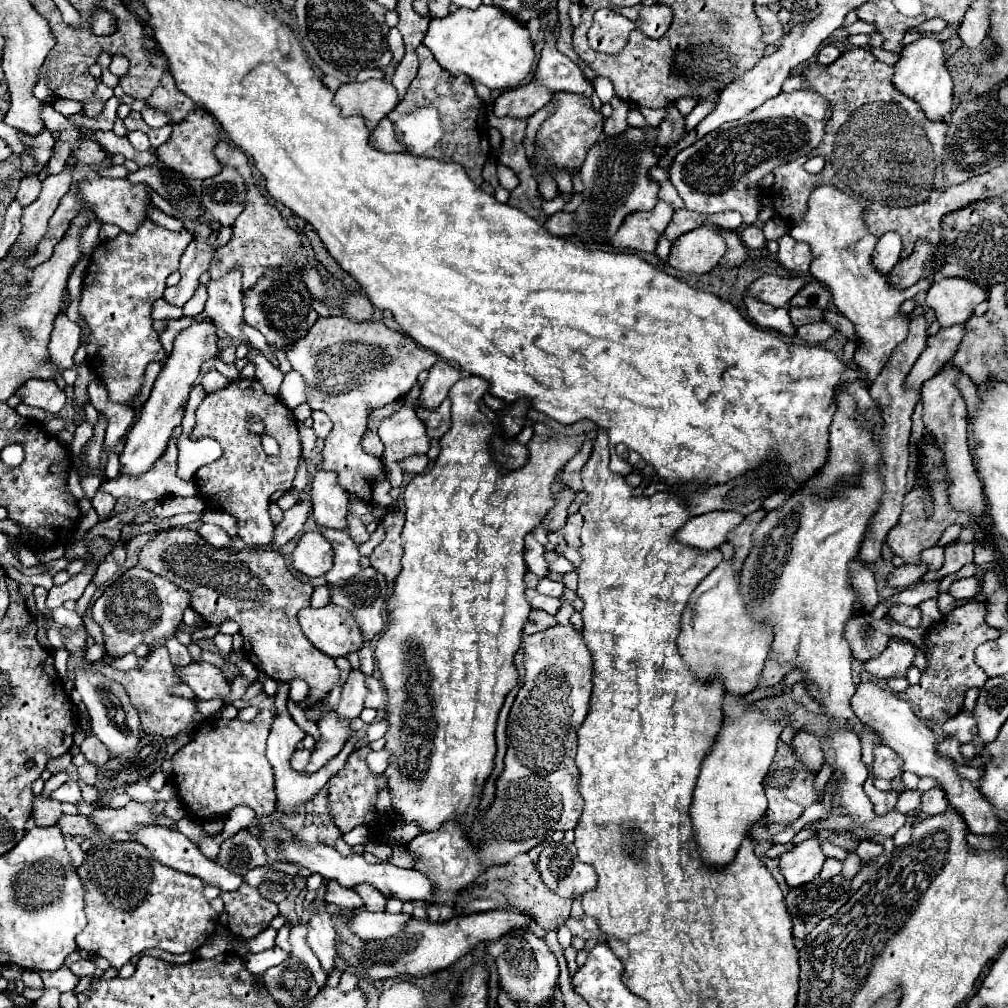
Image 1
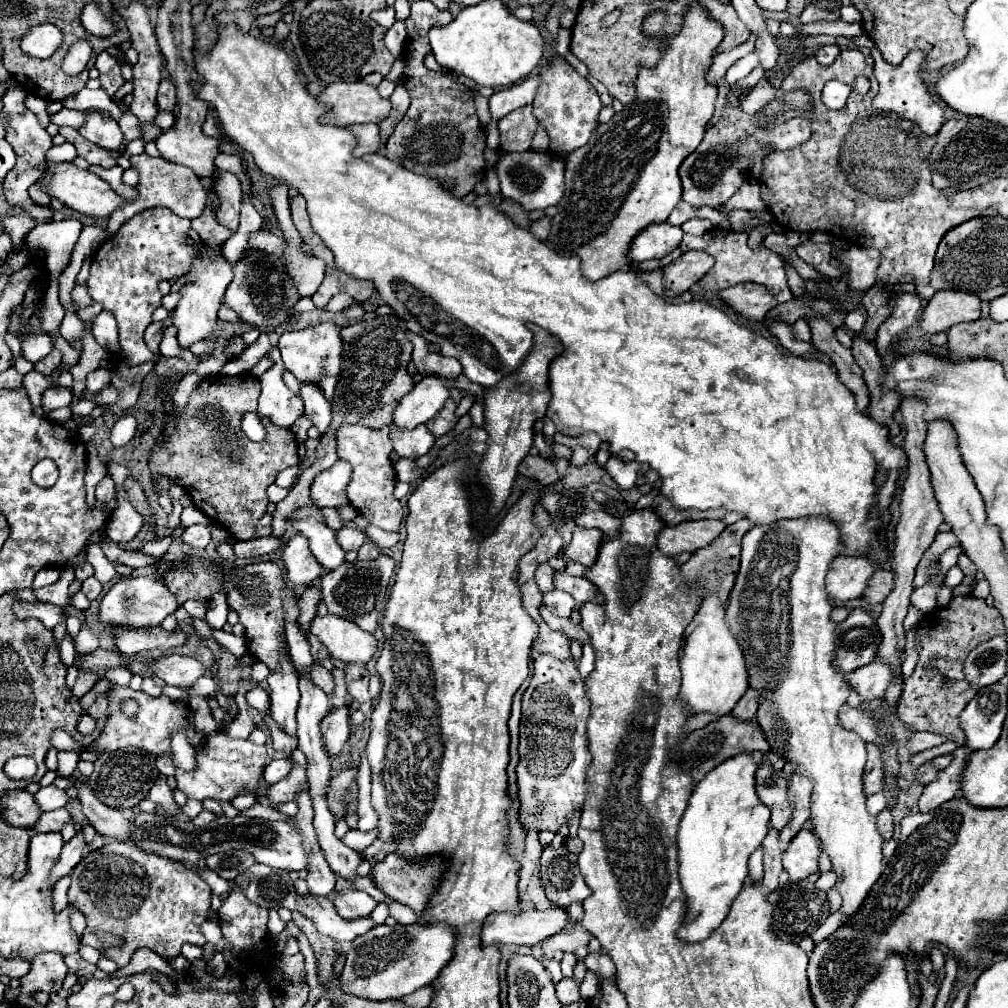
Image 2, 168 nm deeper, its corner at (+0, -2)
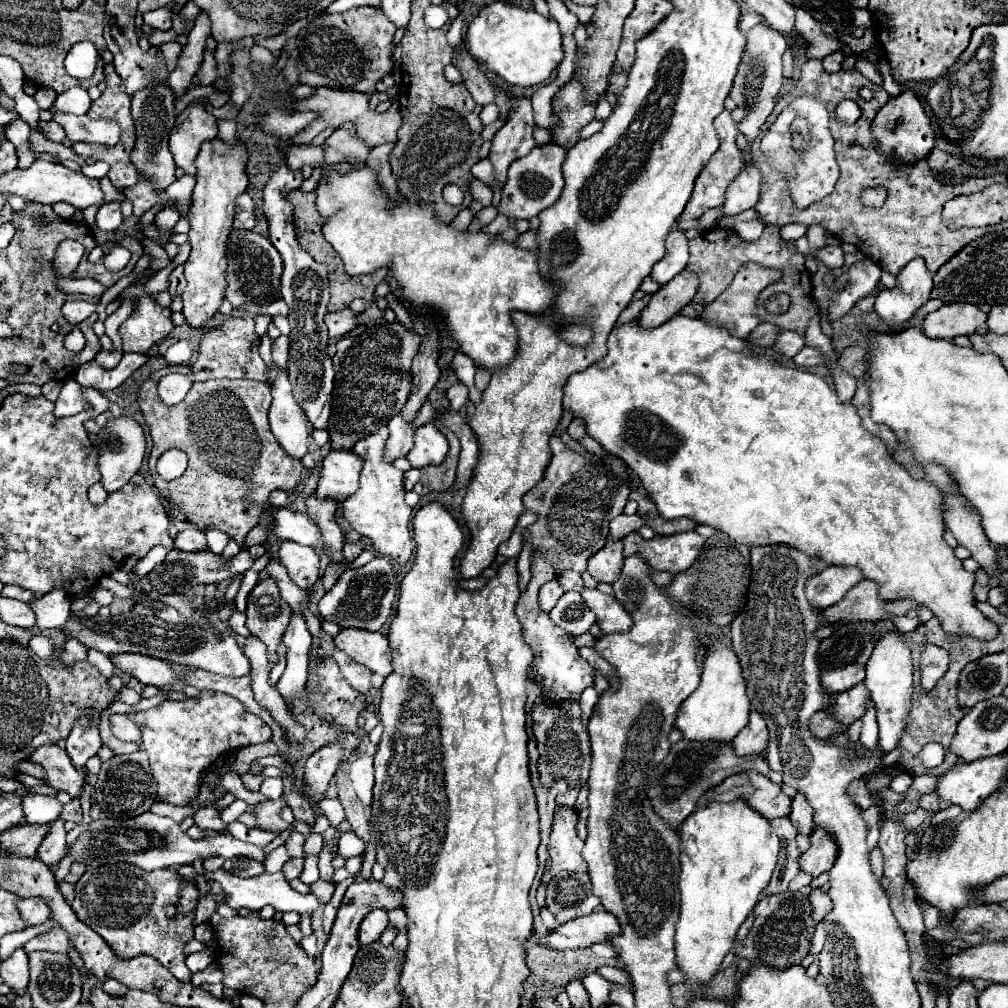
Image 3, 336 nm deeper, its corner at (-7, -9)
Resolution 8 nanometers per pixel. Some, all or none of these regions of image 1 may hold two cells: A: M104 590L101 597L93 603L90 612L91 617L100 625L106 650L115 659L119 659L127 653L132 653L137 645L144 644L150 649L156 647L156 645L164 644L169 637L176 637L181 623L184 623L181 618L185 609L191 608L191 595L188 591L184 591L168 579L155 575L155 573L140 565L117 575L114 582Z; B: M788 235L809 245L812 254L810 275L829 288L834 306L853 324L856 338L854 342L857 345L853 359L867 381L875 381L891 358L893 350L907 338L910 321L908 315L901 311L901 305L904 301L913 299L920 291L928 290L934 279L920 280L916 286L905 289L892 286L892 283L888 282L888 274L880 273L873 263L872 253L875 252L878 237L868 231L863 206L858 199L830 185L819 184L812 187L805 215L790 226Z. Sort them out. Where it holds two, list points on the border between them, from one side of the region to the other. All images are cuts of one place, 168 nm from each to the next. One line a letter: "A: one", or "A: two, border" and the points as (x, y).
A: one
B: one

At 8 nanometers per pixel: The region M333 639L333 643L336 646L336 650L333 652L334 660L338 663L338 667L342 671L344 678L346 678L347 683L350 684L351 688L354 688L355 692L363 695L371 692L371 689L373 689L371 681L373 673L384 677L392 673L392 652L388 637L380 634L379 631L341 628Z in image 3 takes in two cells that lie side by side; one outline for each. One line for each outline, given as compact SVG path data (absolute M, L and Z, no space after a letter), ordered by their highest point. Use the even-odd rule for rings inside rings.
M341 628L333 639L337 650L366 666L372 673L384 677L392 673L392 652L388 637L379 631Z
M335 650L333 652L334 660L338 663L338 667L347 683L351 688L354 688L355 692L359 694L367 695L373 689L373 683L371 681L373 673L370 669L366 668L362 664L350 659L341 650Z

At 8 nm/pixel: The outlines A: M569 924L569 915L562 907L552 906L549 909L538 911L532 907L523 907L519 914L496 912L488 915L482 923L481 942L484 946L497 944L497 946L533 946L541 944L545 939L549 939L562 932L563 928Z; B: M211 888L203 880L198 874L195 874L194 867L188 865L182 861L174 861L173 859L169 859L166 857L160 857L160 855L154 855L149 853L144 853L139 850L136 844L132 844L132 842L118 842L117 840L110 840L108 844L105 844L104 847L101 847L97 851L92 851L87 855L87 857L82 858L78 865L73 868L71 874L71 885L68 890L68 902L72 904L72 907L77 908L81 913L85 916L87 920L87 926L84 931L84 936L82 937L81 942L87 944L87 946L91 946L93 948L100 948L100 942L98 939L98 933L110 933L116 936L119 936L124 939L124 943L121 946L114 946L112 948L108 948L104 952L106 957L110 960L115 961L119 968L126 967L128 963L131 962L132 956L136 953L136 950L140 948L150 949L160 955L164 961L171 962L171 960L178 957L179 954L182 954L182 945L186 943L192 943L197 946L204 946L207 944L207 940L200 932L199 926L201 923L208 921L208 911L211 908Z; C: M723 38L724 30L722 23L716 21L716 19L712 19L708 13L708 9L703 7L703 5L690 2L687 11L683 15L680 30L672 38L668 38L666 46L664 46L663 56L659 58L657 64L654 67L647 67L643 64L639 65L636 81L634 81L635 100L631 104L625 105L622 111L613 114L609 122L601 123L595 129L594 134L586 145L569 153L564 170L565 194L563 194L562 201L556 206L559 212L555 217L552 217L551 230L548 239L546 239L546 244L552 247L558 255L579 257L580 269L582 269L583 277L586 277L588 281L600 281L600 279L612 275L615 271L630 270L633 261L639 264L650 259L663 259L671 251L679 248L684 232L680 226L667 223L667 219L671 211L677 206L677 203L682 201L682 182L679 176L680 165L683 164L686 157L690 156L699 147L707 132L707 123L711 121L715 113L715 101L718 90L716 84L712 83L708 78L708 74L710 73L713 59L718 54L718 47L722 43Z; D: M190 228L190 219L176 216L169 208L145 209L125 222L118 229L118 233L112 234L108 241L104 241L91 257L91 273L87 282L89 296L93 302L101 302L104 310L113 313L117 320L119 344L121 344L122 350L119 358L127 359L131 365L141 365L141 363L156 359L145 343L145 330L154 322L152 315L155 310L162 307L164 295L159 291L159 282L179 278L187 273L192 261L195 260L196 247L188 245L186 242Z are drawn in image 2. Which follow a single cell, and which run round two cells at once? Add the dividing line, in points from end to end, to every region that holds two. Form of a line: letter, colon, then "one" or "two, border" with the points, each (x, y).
A: one
B: one
C: two, border (666, 222), (649, 224), (631, 242), (628, 256), (632, 261)
D: one

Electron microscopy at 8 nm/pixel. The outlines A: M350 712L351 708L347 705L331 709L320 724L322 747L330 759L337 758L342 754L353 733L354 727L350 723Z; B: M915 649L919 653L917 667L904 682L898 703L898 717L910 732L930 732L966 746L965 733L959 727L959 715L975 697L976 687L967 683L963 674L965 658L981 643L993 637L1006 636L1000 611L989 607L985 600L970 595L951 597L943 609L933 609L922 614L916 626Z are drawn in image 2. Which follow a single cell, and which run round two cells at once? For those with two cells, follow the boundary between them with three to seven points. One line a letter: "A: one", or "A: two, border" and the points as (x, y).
A: one
B: one

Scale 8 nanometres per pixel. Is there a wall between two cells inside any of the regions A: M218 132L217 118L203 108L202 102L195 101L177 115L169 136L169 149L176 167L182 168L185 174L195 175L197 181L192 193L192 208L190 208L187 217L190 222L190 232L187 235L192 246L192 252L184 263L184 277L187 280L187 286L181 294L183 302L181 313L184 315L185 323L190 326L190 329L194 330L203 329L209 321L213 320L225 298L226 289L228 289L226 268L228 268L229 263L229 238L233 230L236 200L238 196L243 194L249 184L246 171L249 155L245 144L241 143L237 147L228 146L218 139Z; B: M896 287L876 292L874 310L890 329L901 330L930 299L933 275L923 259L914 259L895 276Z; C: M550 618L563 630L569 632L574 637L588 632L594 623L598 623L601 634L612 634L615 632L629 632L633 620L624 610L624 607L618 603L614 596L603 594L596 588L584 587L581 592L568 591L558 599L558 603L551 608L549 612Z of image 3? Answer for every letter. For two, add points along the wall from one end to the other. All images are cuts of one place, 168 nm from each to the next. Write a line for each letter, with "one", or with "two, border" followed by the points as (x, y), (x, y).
A: two, border (216, 137), (207, 141), (200, 148), (194, 160), (195, 174)
B: one
C: two, border (579, 592), (581, 600), (597, 621)

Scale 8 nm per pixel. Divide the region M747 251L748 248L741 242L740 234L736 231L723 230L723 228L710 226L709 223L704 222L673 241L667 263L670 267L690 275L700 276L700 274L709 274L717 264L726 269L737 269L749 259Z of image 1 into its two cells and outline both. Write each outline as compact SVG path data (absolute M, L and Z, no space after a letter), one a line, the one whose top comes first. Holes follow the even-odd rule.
M704 222L673 241L667 263L670 267L700 276L720 264L726 250L723 228Z
M724 230L722 234L727 247L720 259L720 265L726 269L737 269L749 259L748 248L741 242L740 234L736 231Z

